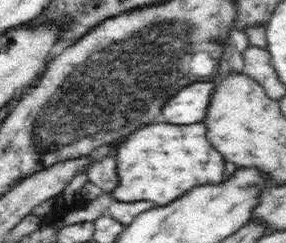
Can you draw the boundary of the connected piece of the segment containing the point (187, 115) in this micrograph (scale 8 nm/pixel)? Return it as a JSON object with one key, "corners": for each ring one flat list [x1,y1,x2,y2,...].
{"corners":[[193,83,169,99,163,107,165,123,191,125,205,119,205,109,209,107,209,95,214,92,213,83]]}

